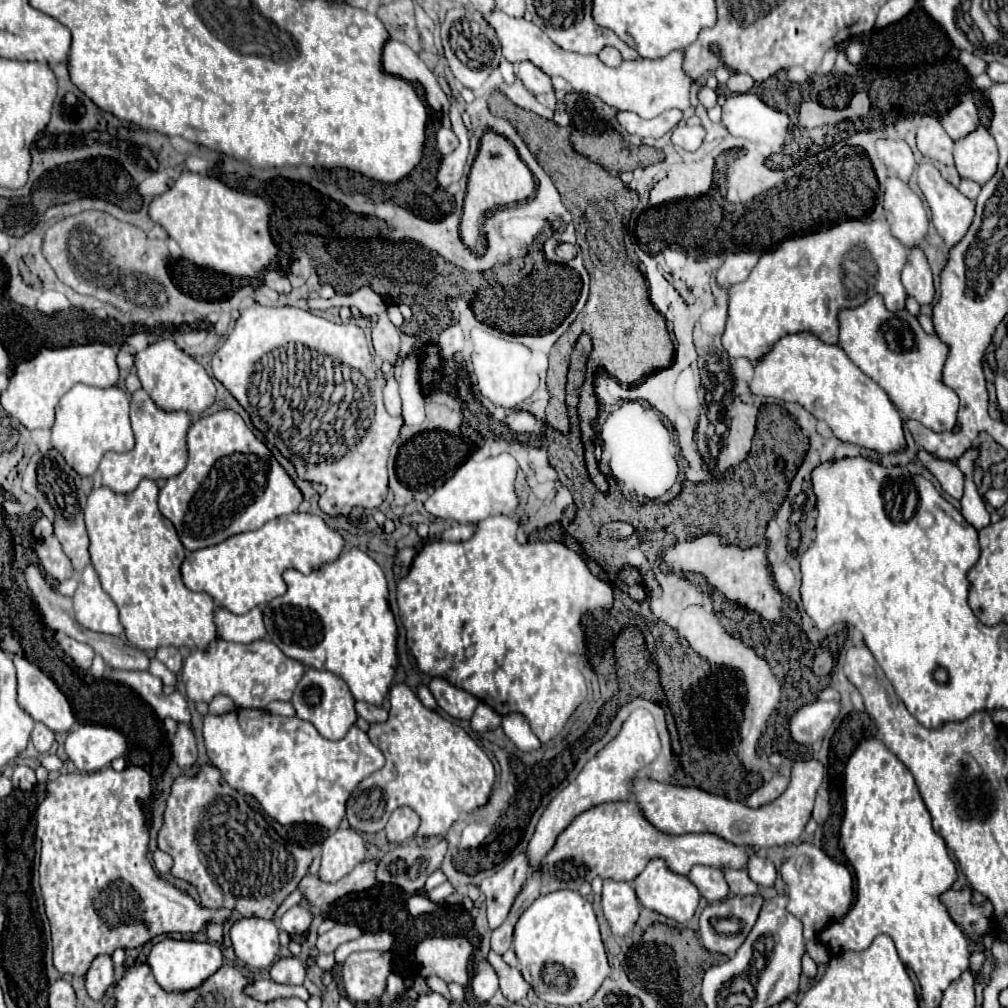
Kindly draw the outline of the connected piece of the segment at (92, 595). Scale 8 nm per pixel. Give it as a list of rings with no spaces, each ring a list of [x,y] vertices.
[[[87,565],[79,577],[79,587],[73,595],[75,617],[77,621],[97,633],[121,635],[123,625],[119,623],[119,611],[113,599],[103,591],[99,583],[99,575],[93,565]]]

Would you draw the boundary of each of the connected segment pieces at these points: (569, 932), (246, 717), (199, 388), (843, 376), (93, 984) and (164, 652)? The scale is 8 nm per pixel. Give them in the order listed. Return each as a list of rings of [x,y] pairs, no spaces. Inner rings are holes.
[[[553,891],[535,899],[535,903],[519,917],[515,925],[513,945],[519,959],[521,975],[533,987],[535,995],[551,1005],[575,1007],[589,1001],[597,993],[605,977],[611,973],[611,967],[607,963],[607,953],[603,949],[603,941],[599,935],[599,923],[597,923],[593,905],[585,897],[581,897],[579,891]]]
[[[235,709],[223,715],[207,715],[203,725],[205,747],[211,763],[221,771],[221,777],[237,791],[255,797],[261,809],[279,821],[291,823],[317,823],[325,829],[339,829],[345,819],[345,805],[351,791],[361,779],[379,771],[385,763],[383,753],[369,741],[357,725],[349,729],[345,739],[329,741],[319,731],[299,717],[279,717],[263,709]]]
[[[157,341],[139,351],[135,355],[135,367],[143,389],[163,411],[187,411],[189,415],[193,415],[203,413],[215,401],[215,385],[211,377],[191,355],[181,351],[173,341]]]
[[[811,333],[787,335],[779,343],[775,343],[773,351],[755,365],[755,377],[751,381],[751,391],[759,397],[773,397],[779,401],[803,405],[815,419],[825,421],[839,441],[855,443],[879,455],[905,449],[903,419],[899,411],[895,409],[895,405],[891,403],[891,399],[887,397],[887,393],[873,379],[869,379],[857,365],[853,365],[839,345],[827,345]]]
[[[101,955],[93,961],[87,977],[85,977],[85,987],[87,987],[87,995],[95,1001],[99,1001],[105,991],[109,989],[109,985],[113,985],[115,981],[115,973],[113,973],[113,961],[109,955]]]
[[[159,647],[157,649],[157,659],[161,661],[161,663],[165,663],[165,665],[175,665],[175,673],[179,673],[181,671],[181,665],[183,665],[183,659],[181,659],[181,655],[179,655],[179,651],[175,649],[175,647]]]

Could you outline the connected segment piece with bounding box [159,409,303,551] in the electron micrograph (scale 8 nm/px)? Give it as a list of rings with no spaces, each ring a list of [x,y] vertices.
[[[231,409],[195,421],[187,433],[187,447],[187,467],[177,477],[167,479],[159,491],[159,509],[173,523],[183,547],[189,551],[223,543],[237,533],[255,531],[279,515],[295,513],[303,501],[301,491],[271,451]]]

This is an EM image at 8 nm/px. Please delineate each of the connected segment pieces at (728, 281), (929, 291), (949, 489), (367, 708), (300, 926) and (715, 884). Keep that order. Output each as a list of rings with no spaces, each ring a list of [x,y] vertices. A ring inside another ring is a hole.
[[[729,253],[715,275],[717,285],[723,289],[729,289],[735,283],[747,279],[747,275],[751,273],[757,261],[759,261],[757,253]]]
[[[911,249],[907,265],[901,275],[905,291],[919,303],[919,305],[931,305],[935,297],[931,267],[923,255],[921,249]]]
[[[919,451],[919,459],[927,465],[927,469],[937,477],[937,481],[941,483],[941,489],[951,495],[953,499],[961,499],[963,497],[963,473],[959,471],[959,467],[951,461],[939,461],[935,457],[931,457],[927,451]]]
[[[357,701],[355,703],[355,709],[357,709],[357,713],[367,721],[367,723],[383,723],[383,721],[387,721],[387,709],[383,709],[383,707],[375,707],[375,705],[371,705],[371,703],[365,703],[365,701]]]
[[[295,905],[279,919],[279,929],[289,935],[303,935],[311,922],[312,915],[309,909],[305,905]]]
[[[697,865],[697,867],[691,869],[689,879],[693,881],[693,885],[699,889],[699,893],[709,903],[719,903],[719,901],[727,899],[729,893],[731,893],[729,887],[727,887],[727,881],[725,881],[725,877],[719,869]]]

